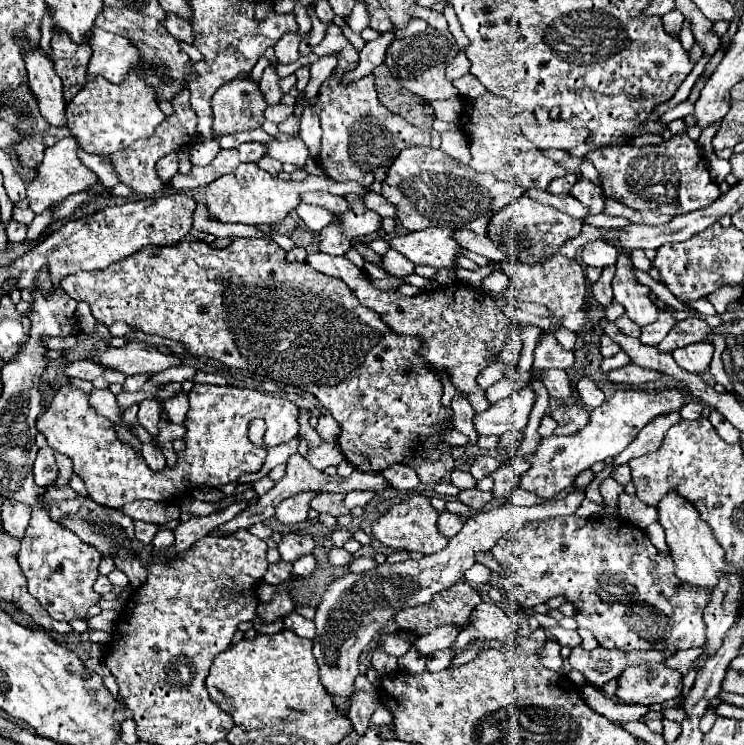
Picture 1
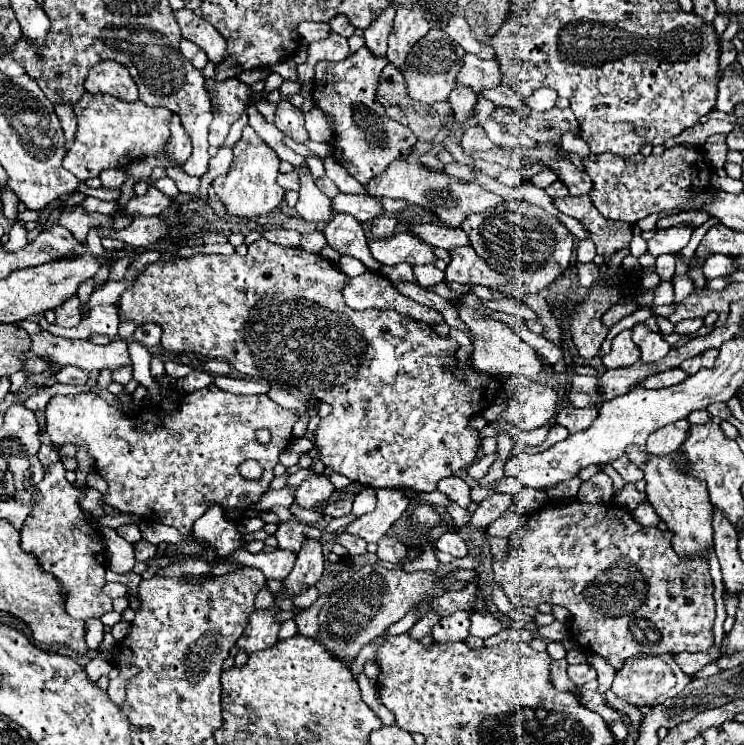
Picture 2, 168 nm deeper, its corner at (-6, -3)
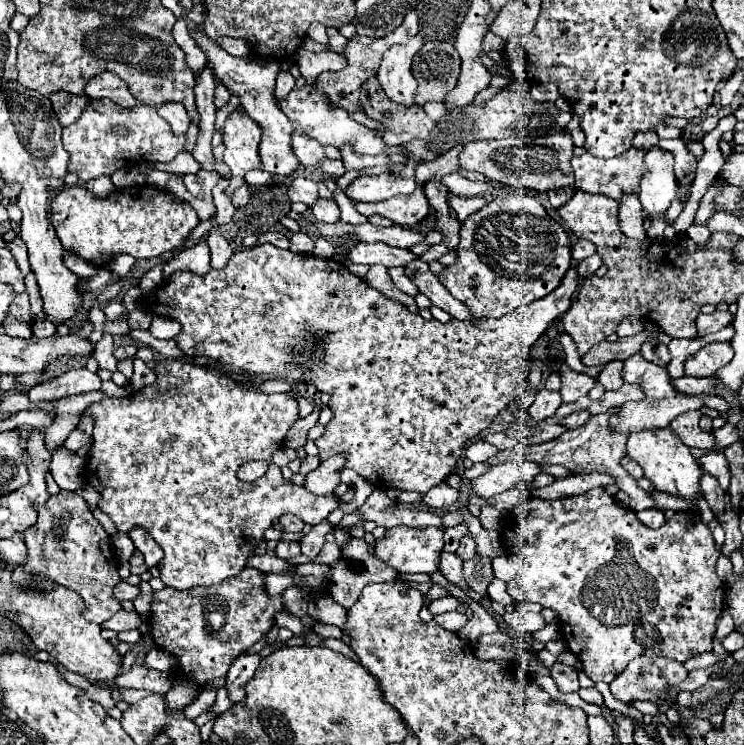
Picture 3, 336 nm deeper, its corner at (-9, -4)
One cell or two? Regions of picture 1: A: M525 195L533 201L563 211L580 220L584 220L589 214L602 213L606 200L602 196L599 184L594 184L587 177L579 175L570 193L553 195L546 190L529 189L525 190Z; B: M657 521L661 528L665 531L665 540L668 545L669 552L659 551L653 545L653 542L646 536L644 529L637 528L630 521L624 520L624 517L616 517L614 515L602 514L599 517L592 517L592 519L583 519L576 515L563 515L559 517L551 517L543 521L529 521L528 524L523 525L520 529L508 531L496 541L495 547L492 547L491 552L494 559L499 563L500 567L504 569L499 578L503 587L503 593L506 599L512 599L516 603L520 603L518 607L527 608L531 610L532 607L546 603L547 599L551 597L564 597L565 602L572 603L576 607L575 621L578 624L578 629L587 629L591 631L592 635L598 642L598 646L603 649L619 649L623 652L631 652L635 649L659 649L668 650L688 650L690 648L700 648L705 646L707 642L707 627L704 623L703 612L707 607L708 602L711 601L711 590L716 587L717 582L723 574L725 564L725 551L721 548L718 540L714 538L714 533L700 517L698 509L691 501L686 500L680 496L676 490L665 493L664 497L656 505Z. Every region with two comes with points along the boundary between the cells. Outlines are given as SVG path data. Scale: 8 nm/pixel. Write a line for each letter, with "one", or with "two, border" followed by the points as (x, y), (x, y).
A: two, border (568, 194), (572, 194), (582, 202), (589, 210), (589, 213)
B: two, border (669, 552), (668, 555), (672, 560), (673, 572), (678, 577), (696, 587), (711, 589)

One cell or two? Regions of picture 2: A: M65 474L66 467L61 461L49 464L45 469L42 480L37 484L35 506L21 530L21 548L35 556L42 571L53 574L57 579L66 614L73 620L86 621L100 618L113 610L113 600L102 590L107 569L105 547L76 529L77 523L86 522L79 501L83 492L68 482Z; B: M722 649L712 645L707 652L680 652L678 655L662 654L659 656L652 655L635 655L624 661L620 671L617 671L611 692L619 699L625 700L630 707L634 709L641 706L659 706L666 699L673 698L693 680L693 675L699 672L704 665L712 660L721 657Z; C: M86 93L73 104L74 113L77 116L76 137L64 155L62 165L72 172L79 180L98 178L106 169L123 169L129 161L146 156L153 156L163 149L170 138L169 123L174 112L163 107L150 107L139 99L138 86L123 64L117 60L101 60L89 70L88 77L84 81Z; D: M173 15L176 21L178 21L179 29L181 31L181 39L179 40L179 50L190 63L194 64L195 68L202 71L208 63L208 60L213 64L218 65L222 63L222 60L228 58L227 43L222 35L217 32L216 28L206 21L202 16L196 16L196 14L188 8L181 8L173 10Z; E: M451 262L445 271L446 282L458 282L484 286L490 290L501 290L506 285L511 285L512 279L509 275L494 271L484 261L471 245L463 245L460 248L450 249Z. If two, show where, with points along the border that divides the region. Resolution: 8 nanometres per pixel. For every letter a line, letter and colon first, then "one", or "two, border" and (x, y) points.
A: one
B: two, border (674, 656), (677, 665), (692, 677)
C: two, border (87, 91), (92, 93), (109, 93), (128, 101), (139, 99)
D: two, border (181, 37), (191, 39), (209, 59)
E: one

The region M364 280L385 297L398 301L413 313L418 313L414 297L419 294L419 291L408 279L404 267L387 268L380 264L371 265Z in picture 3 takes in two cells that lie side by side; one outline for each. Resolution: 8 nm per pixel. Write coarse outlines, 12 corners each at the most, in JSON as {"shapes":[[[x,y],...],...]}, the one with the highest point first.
{"shapes":[[[371,265],[364,280],[385,297],[418,313],[414,298],[395,287],[387,267]],[[388,267],[395,287],[409,297],[419,294],[404,267]]]}

